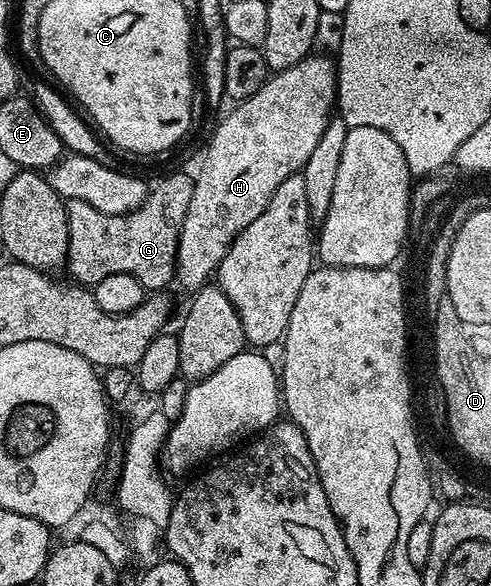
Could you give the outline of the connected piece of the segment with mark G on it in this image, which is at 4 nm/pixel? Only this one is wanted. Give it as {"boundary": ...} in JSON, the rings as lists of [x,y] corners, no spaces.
{"boundary":[[[174,172],[158,185],[151,187],[146,201],[136,210],[119,216],[104,214],[88,202],[66,201],[68,214],[68,254],[65,267],[82,286],[99,284],[108,274],[132,274],[147,290],[162,290],[176,276],[178,263],[178,239],[184,226],[184,214],[188,214],[188,202],[192,202],[194,176],[186,172]]]}

